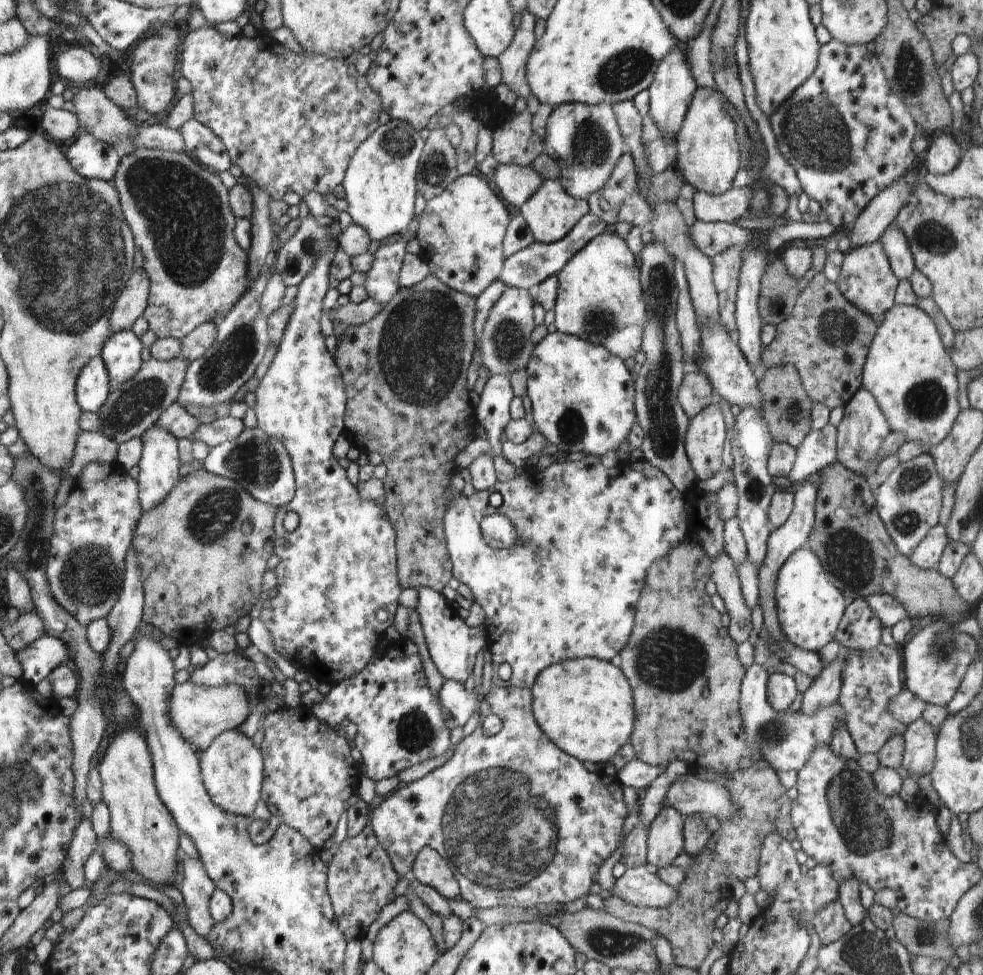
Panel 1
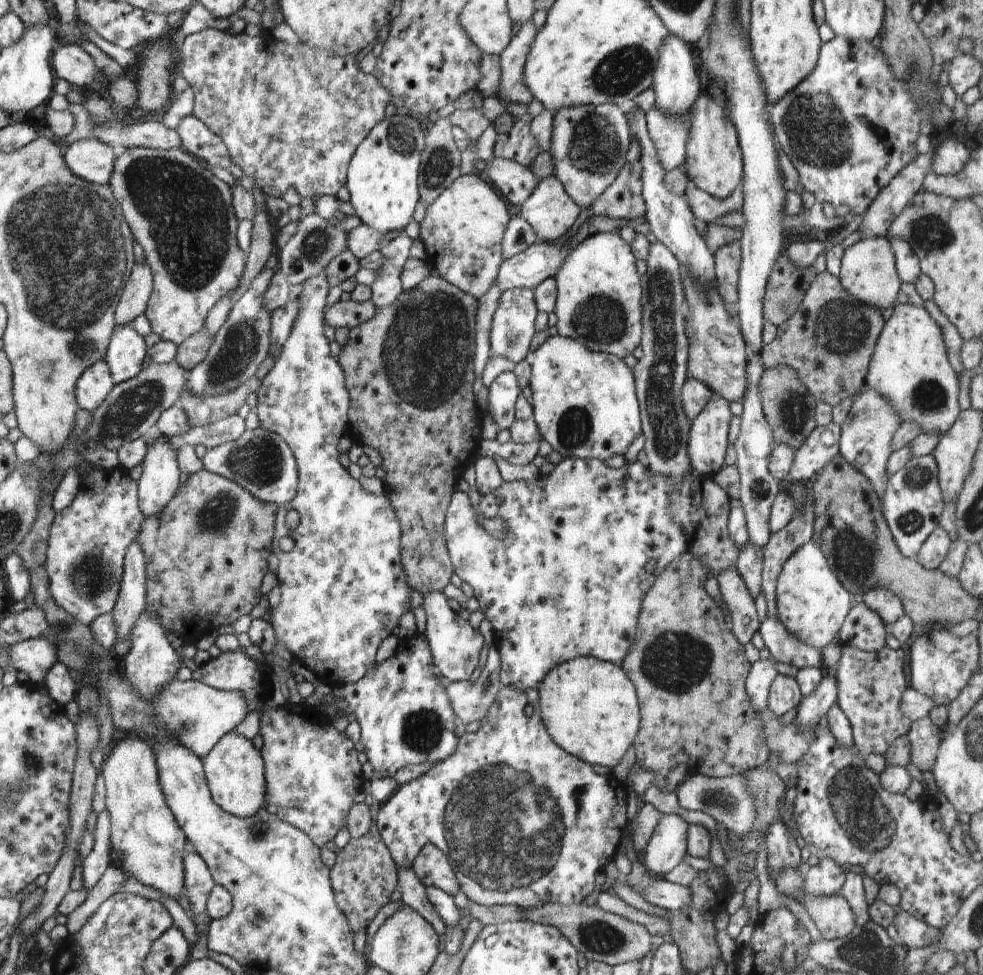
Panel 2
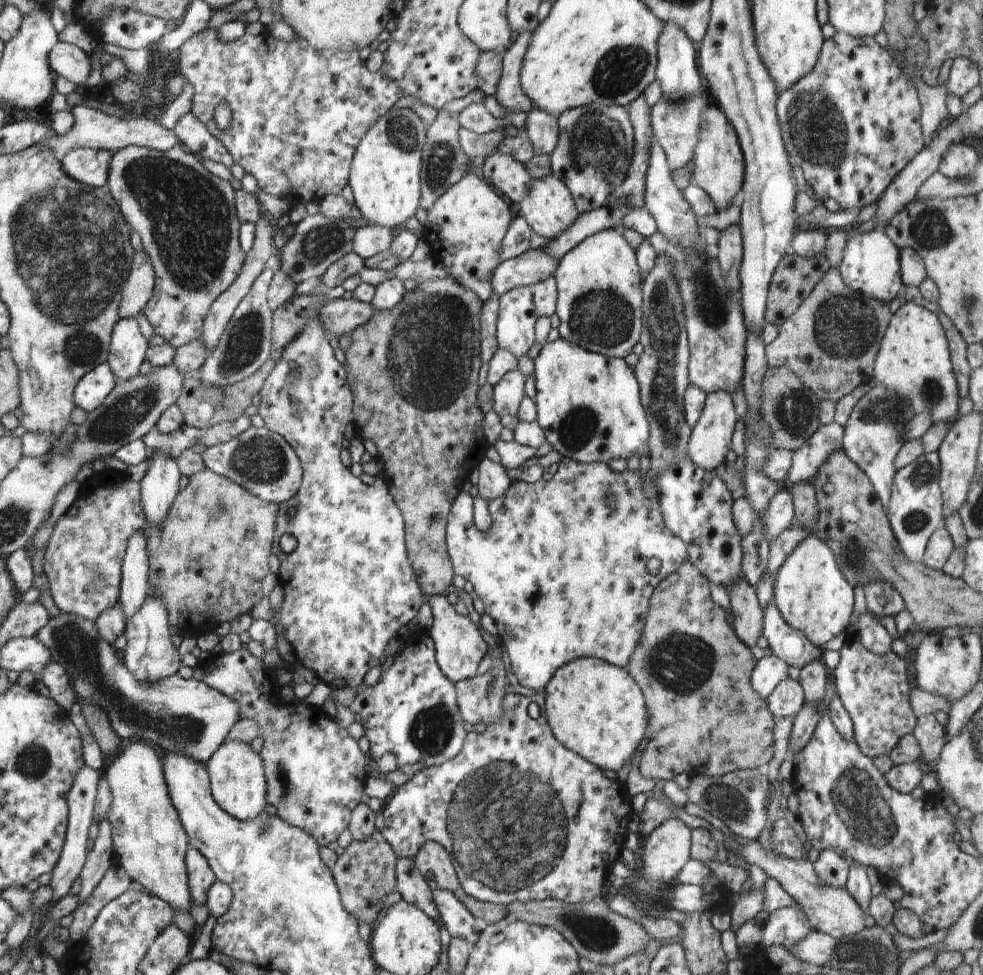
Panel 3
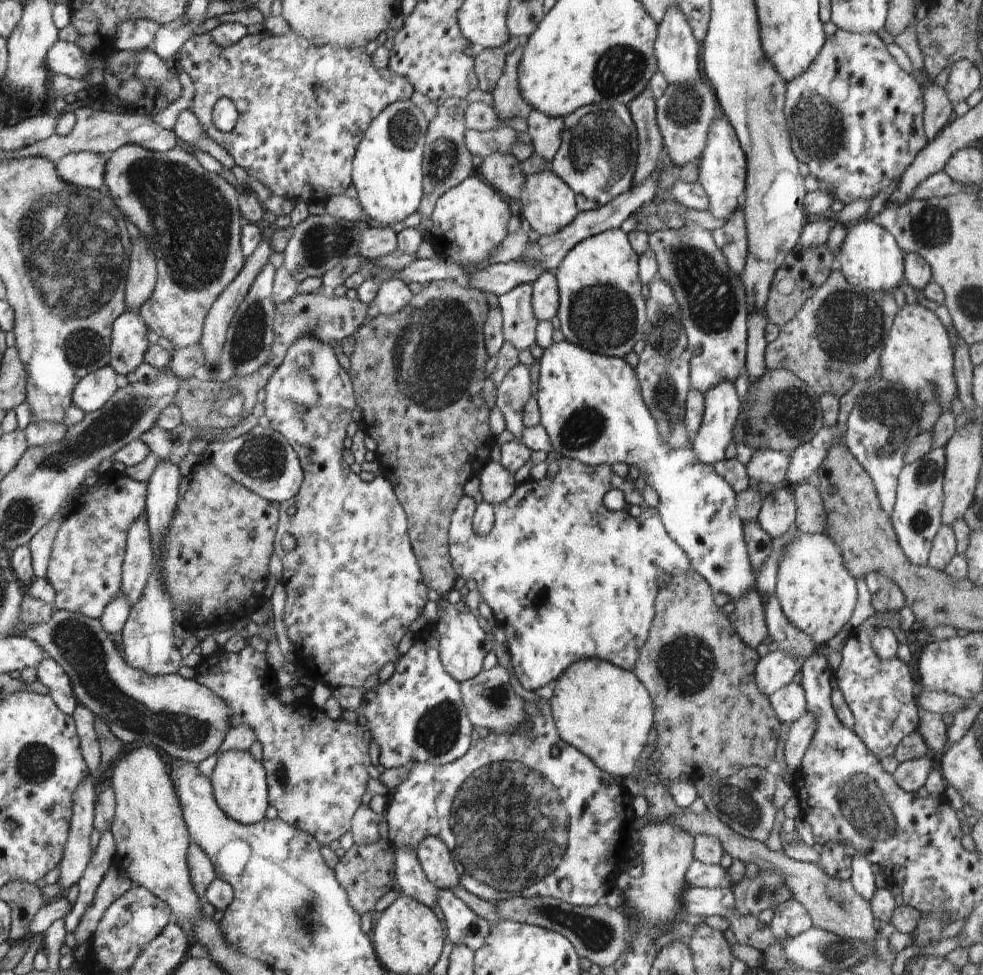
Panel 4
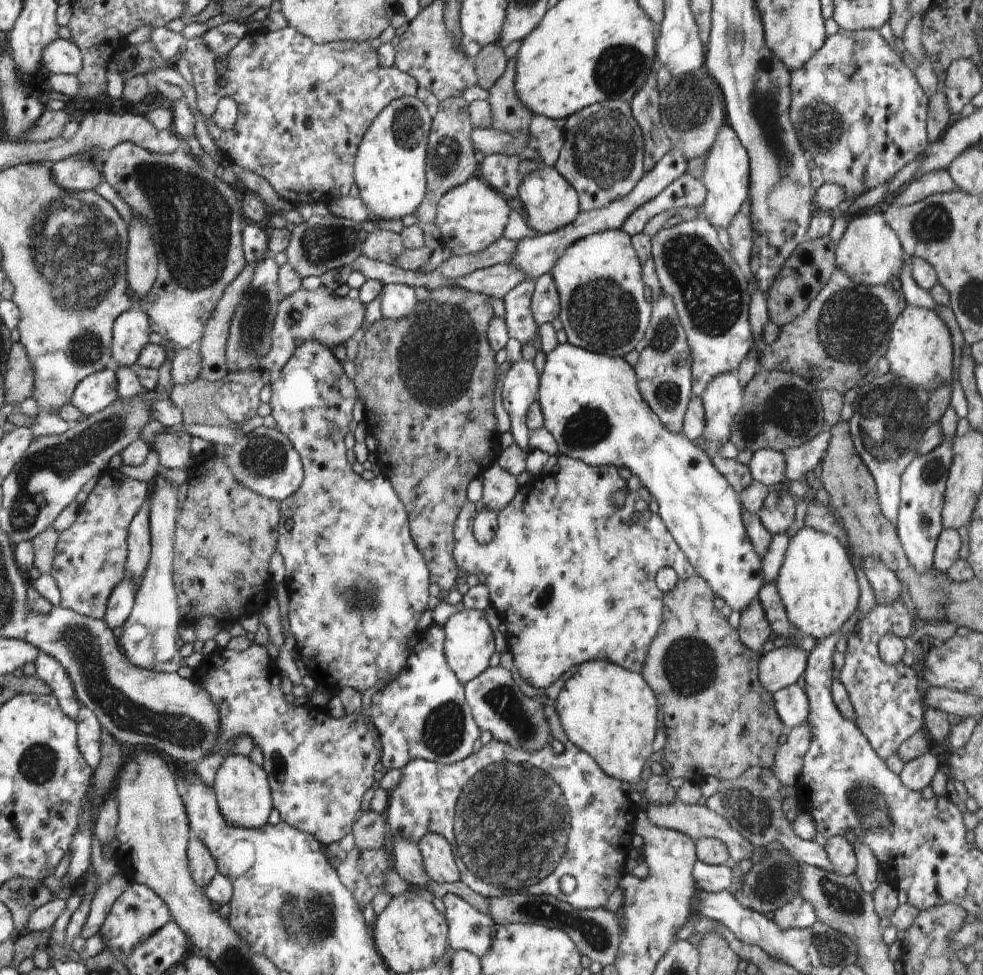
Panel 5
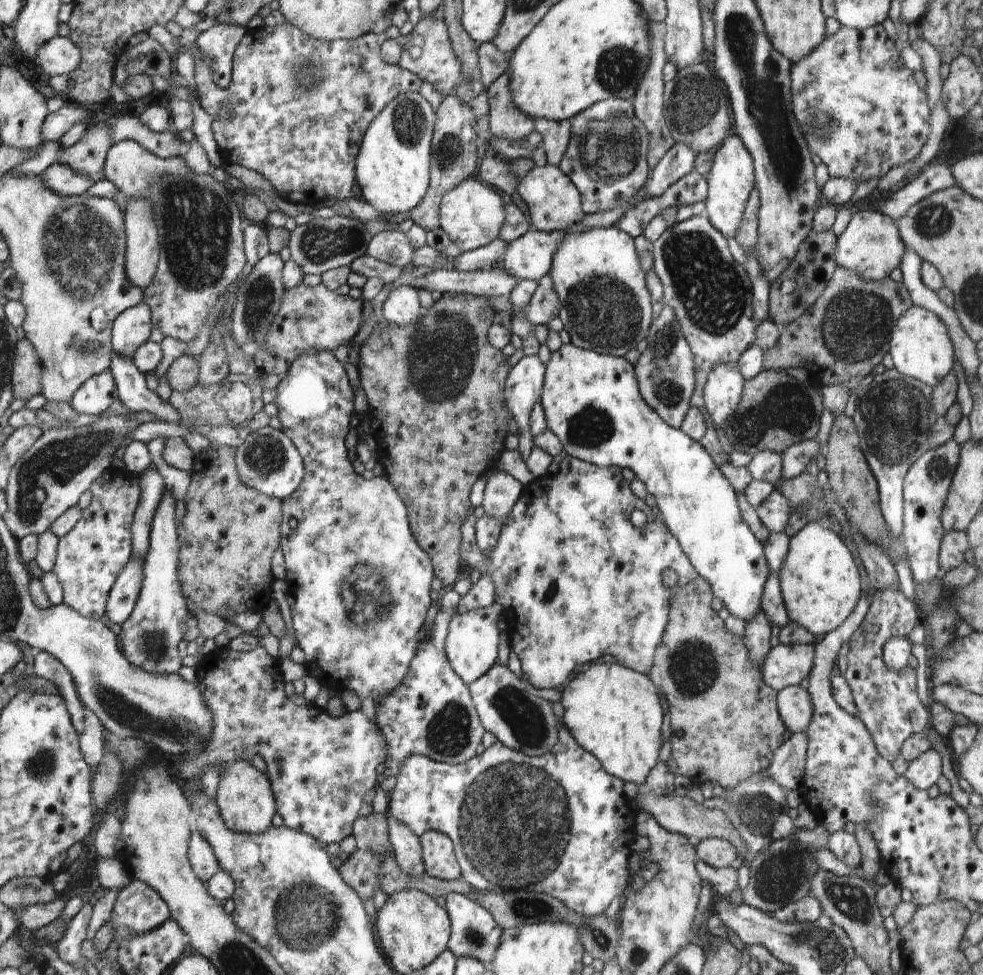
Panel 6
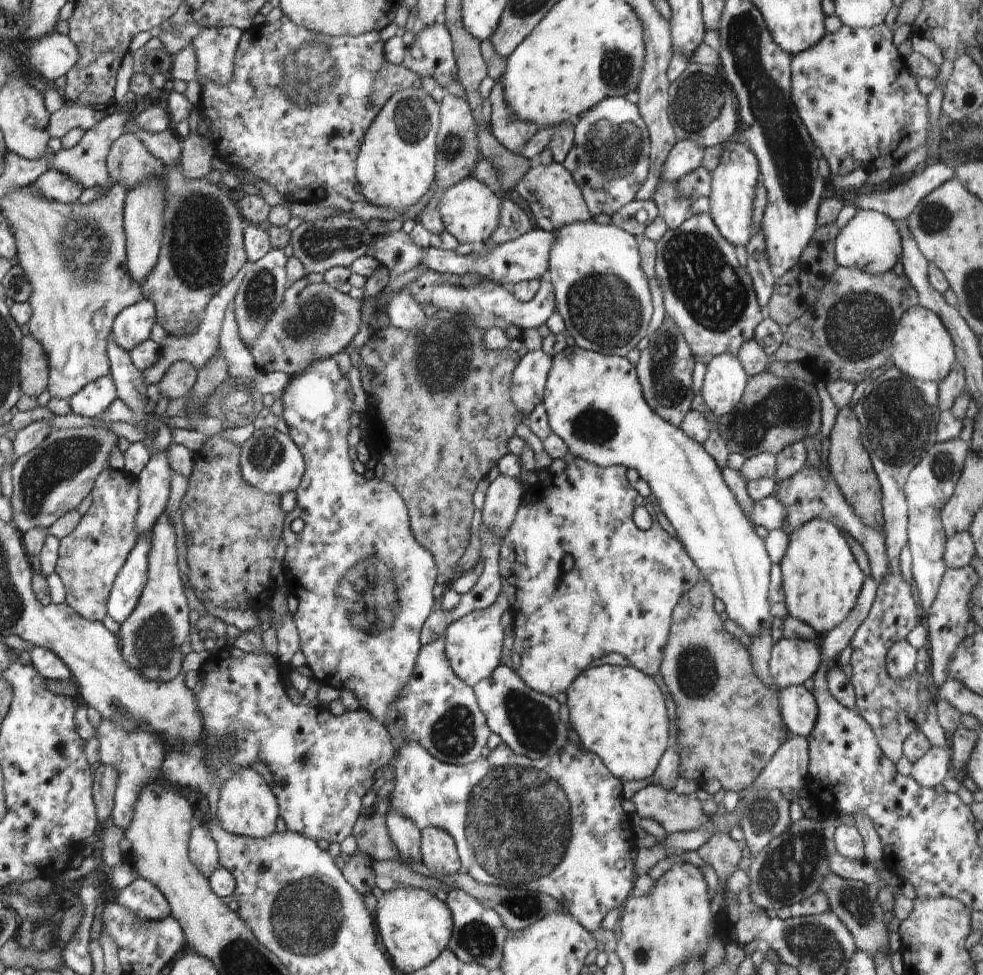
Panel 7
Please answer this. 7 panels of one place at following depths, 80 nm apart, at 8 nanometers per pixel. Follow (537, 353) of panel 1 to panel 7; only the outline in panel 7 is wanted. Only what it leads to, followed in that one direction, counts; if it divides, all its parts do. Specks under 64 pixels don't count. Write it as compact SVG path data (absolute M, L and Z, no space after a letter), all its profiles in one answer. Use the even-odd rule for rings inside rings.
M568 345L552 356L543 399L551 432L557 434L575 457L606 468L622 465L635 468L639 478L645 480L651 493L658 499L661 511L672 524L676 538L682 543L692 562L712 587L715 598L724 602L726 614L742 626L751 638L764 629L771 629L772 616L768 604L768 591L772 562L765 541L743 513L734 493L728 488L716 461L704 447L692 440L680 427L660 418L645 401L636 367L626 358L587 351Z

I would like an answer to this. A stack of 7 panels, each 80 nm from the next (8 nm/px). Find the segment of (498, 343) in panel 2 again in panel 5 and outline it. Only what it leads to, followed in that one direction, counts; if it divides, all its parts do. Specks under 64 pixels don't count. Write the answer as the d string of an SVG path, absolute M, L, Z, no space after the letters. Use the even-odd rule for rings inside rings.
M526 279L518 283L504 298L505 325L509 338L515 338L523 346L532 343L538 325L531 313L531 296L535 281Z

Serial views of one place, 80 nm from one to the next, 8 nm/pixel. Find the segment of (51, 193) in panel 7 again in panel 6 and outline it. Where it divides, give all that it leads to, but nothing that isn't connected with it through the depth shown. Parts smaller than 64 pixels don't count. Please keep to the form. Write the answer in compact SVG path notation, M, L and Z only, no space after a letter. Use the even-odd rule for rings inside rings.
M64 163L48 166L42 178L47 187L63 197L81 196L95 183L91 178Z

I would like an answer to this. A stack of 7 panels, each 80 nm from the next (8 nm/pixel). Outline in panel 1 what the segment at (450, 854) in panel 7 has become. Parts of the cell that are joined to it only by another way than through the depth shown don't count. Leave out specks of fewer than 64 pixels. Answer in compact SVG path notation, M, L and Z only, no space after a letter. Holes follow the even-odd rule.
M429 846L422 848L416 855L412 873L414 881L431 886L449 901L459 894L459 884L451 867L441 854Z

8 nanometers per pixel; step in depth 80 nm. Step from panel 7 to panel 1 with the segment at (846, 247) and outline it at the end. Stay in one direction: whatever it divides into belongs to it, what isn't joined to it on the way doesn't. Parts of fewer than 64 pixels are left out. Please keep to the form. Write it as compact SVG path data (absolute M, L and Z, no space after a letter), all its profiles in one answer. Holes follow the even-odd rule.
M880 241L869 244L868 246L852 247L843 253L843 263L841 273L835 282L840 292L862 312L874 316L884 316L888 309L894 305L894 294L898 279L892 272L889 258L884 254L883 246Z

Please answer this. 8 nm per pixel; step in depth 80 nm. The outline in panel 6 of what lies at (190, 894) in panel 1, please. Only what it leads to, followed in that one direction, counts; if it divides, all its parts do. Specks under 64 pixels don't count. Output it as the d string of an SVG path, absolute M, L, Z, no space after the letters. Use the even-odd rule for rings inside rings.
M198 829L191 831L187 855L194 874L204 884L221 869L212 847Z

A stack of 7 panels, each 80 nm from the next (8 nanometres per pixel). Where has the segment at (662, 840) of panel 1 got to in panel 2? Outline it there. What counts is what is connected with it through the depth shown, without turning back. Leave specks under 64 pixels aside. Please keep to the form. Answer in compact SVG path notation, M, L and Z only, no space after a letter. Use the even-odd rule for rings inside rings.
M661 814L644 856L653 876L662 877L682 862L688 850L688 830L689 824L680 815Z

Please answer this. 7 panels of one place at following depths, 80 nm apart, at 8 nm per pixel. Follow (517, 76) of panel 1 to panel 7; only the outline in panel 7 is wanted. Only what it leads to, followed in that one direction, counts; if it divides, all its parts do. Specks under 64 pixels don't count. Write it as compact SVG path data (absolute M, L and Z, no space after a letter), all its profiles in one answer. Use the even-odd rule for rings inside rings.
M501 79L495 81L488 98L492 113L489 123L494 138L510 152L519 154L520 149L538 132L535 122L520 120L504 100L504 85Z

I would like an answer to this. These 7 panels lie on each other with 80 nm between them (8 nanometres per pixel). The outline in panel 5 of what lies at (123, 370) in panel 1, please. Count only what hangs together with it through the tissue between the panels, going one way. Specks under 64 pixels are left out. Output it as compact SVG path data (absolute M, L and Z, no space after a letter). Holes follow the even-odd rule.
M134 304L115 321L114 368L132 367L148 345L148 314Z

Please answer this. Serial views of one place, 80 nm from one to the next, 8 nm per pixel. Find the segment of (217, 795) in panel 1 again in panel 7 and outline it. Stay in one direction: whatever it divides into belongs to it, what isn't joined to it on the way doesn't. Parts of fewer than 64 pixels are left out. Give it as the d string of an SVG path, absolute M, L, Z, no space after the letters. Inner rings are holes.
M241 767L220 787L216 817L226 832L255 839L266 838L276 830L278 816L277 798L262 775L251 767Z

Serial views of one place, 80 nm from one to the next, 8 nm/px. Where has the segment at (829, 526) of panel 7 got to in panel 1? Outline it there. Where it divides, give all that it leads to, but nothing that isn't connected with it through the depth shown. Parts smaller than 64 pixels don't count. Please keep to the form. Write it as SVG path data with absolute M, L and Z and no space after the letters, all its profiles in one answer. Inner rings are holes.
M808 545L795 550L780 567L775 586L777 615L783 633L792 647L818 653L823 646L835 640L835 632L846 608L844 599L840 590L827 579L817 555L808 548Z

